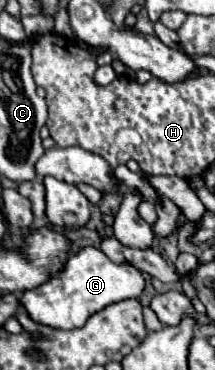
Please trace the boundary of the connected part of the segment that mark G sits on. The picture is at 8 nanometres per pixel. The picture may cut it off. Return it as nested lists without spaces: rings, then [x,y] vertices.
[[[85,247],[79,253],[71,255],[65,263],[65,269],[53,275],[47,283],[23,291],[19,301],[35,323],[55,329],[75,329],[85,325],[85,321],[93,313],[105,309],[107,305],[139,297],[143,287],[145,287],[145,279],[133,265],[129,263],[117,265],[109,261],[109,257],[105,257],[105,253],[101,253],[99,249]]]

